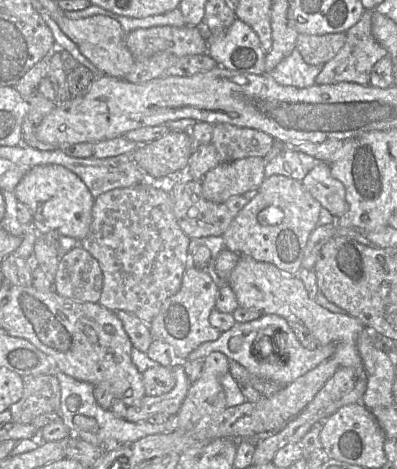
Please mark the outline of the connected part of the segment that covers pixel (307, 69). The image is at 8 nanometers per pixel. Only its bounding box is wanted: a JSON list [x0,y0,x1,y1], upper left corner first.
[269,49,322,88]

